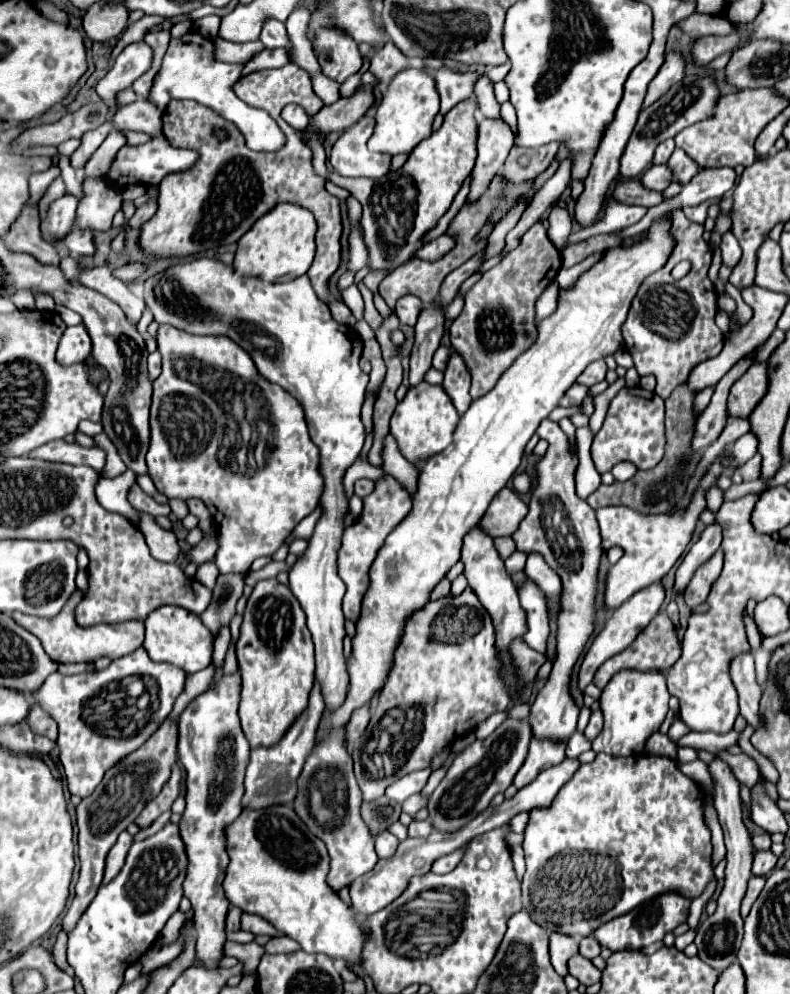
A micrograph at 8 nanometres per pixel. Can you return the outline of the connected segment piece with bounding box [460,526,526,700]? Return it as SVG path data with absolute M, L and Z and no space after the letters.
M478 526L470 534L466 534L460 560L464 562L464 574L468 578L468 586L476 592L476 596L480 598L482 606L488 610L488 614L494 622L496 650L498 650L498 658L500 658L500 664L502 664L500 674L502 674L502 680L508 688L510 698L518 700L518 698L522 698L522 690L526 688L526 682L518 674L518 666L514 664L514 658L510 654L510 644L526 634L526 612L518 602L516 586L514 586L512 578L508 576L508 572L504 568L504 560L496 552L496 548L492 544L492 538L488 534L484 534Z

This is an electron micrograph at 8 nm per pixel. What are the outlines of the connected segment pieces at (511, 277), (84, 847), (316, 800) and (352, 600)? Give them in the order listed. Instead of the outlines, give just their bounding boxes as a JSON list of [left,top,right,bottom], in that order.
[[450,222,562,398],[62,718,178,932],[294,730,378,890],[338,474,412,622]]

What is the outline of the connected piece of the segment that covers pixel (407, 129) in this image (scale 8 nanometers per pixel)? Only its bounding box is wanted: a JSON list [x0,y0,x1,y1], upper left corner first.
[370,68,440,156]

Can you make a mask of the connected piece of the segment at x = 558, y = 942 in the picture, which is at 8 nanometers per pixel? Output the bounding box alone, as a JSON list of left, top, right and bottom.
[550,932,578,976]

